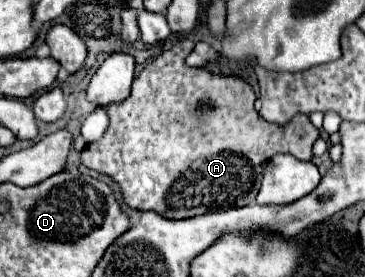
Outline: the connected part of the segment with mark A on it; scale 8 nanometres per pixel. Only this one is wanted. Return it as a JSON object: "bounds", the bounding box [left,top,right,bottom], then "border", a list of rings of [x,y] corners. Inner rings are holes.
{"bounds":[82,39,320,219],"border":[[[182,39],[146,65],[134,79],[130,97],[104,107],[110,117],[110,127],[104,137],[82,151],[82,163],[86,167],[110,175],[120,183],[124,201],[130,207],[140,211],[152,209],[170,219],[186,219],[254,203],[268,159],[276,153],[292,153],[302,161],[310,161],[314,157],[312,145],[320,137],[320,131],[306,115],[294,117],[284,127],[264,121],[254,109],[256,95],[244,79],[188,67],[184,57],[190,51],[192,41]]]}

